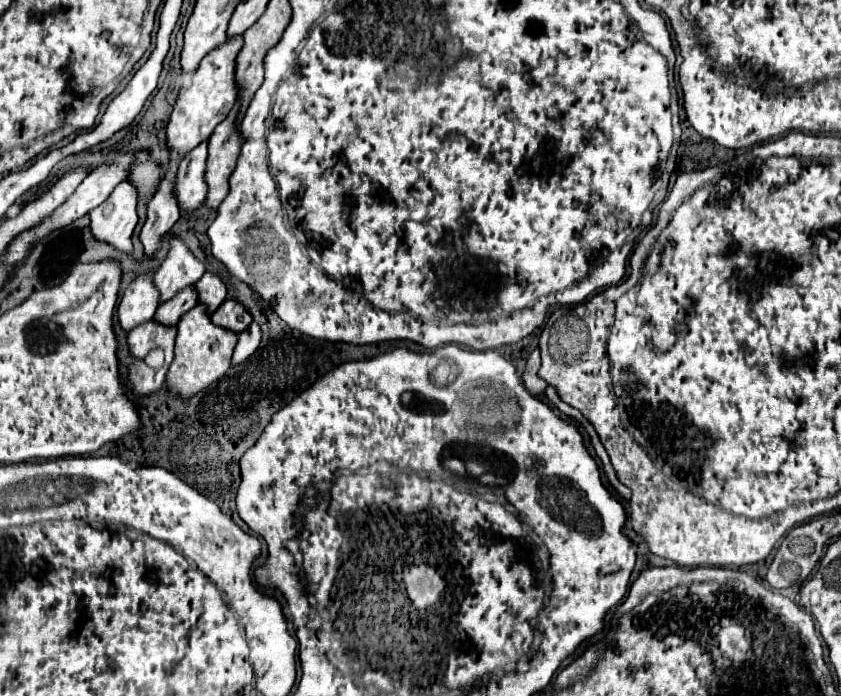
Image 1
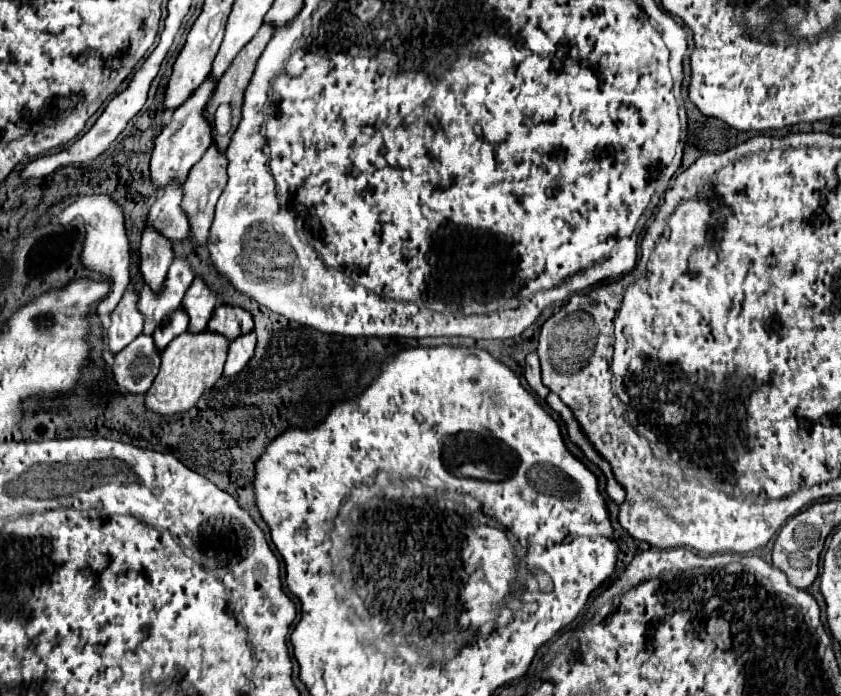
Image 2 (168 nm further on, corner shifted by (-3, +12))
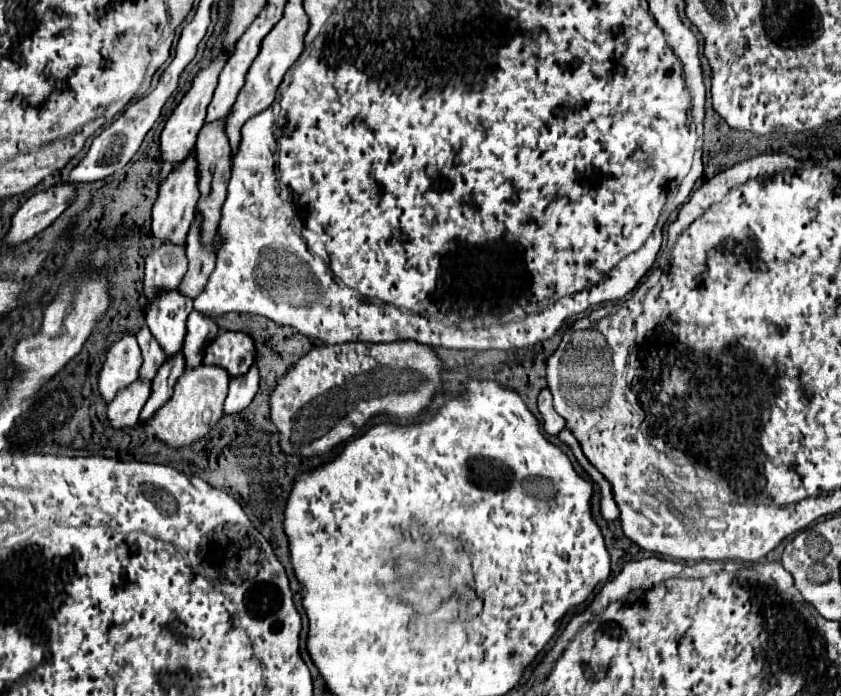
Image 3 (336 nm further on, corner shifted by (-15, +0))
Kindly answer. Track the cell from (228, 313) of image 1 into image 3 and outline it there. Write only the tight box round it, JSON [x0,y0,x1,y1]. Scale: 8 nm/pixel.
[203,332,255,378]

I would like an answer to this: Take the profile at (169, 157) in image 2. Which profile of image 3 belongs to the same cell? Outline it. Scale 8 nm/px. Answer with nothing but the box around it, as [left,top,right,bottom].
[151,152,199,246]

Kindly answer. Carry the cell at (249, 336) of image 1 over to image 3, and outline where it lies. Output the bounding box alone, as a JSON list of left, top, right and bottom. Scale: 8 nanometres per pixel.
[223,366,259,414]

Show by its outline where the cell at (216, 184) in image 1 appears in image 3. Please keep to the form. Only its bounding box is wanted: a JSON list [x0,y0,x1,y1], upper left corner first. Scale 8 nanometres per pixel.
[179,216,215,298]

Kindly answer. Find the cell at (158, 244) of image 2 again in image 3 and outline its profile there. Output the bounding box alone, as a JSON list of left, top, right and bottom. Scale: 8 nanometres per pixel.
[145,290,193,360]

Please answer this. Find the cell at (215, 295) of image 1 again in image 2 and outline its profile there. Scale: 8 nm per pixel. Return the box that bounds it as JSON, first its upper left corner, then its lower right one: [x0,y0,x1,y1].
[183,276,217,332]

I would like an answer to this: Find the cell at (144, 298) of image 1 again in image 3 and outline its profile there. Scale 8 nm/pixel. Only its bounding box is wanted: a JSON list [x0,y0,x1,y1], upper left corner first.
[99,334,143,402]

